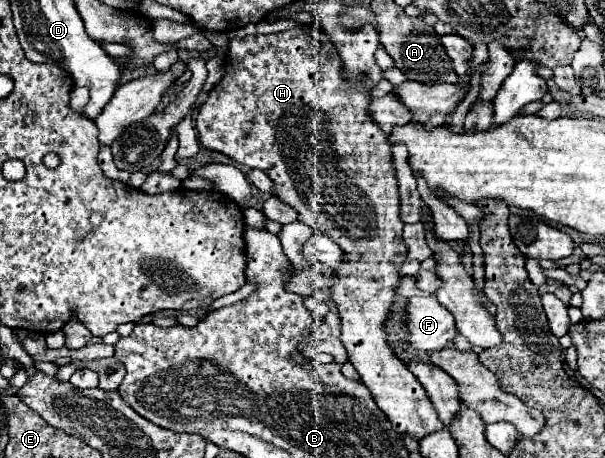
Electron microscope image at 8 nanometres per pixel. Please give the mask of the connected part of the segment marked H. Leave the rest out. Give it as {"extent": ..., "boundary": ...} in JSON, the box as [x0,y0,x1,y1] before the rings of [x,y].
{"extent":[195,25,445,439],"boundary":[[[309,25],[277,35],[247,35],[243,39],[233,39],[223,69],[223,79],[209,91],[209,97],[199,107],[195,119],[201,145],[227,155],[241,165],[265,171],[273,181],[273,195],[297,211],[297,221],[313,227],[315,233],[331,237],[343,249],[343,263],[351,265],[351,269],[333,269],[337,281],[329,287],[329,299],[339,309],[339,339],[349,353],[349,361],[357,367],[377,407],[387,415],[399,435],[423,439],[445,429],[423,385],[391,351],[383,331],[383,321],[393,305],[395,287],[401,281],[399,267],[407,257],[407,249],[401,239],[403,223],[399,219],[399,193],[391,149],[383,149],[389,141],[381,129],[373,125],[373,119],[367,113],[371,89],[353,89],[353,85],[345,81],[337,49],[333,49],[333,43],[323,31]]]}

